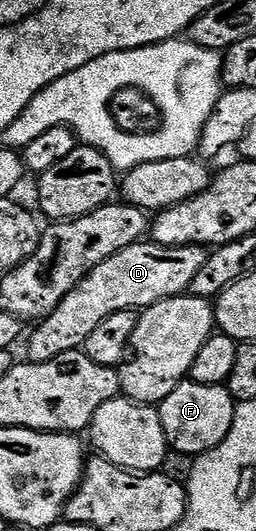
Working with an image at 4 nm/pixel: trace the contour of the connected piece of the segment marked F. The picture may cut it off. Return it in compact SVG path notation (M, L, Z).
M191 379L181 381L158 406L169 450L199 455L218 447L234 423L237 404L224 385L203 385Z

